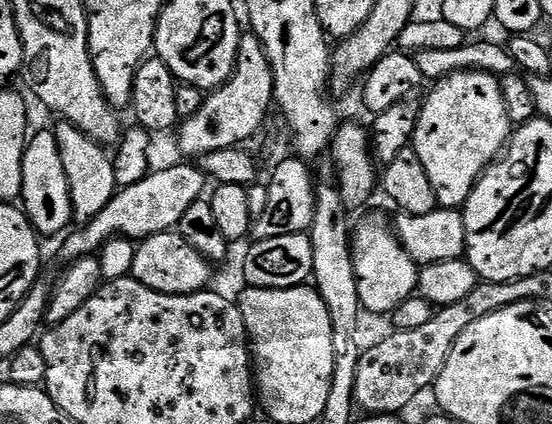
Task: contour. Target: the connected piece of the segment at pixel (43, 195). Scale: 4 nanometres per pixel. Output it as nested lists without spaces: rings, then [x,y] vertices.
[[[55,130],[40,131],[24,145],[22,157],[22,189],[19,202],[32,223],[37,236],[63,236],[73,226],[74,216],[70,201],[70,185],[66,181],[66,169],[62,169],[62,153],[58,153]]]

